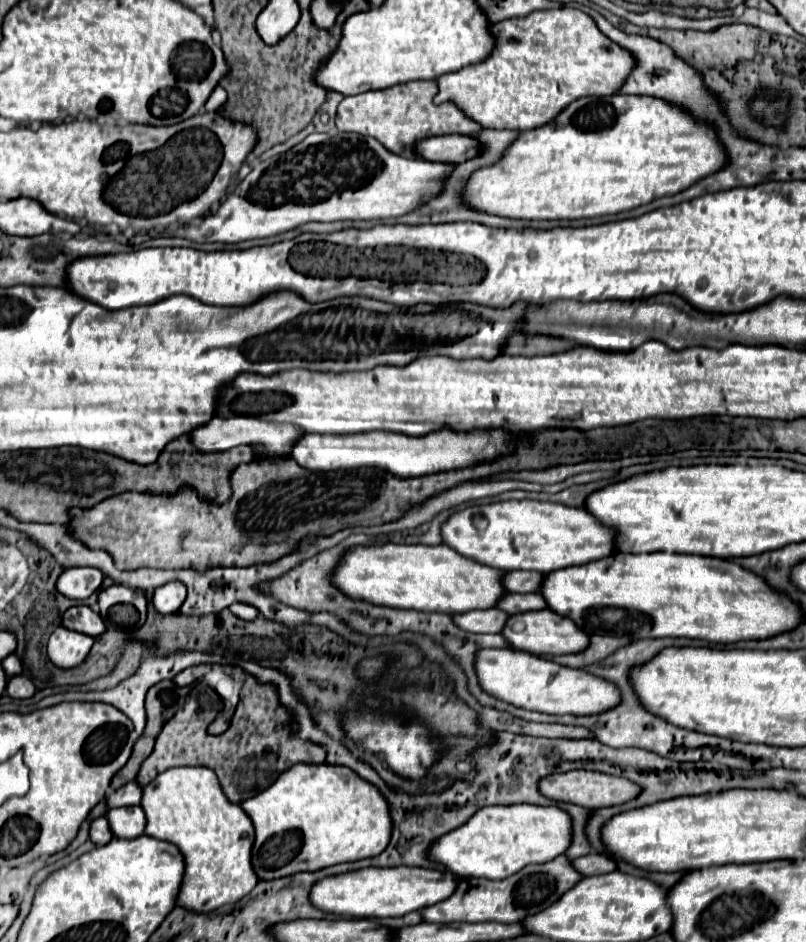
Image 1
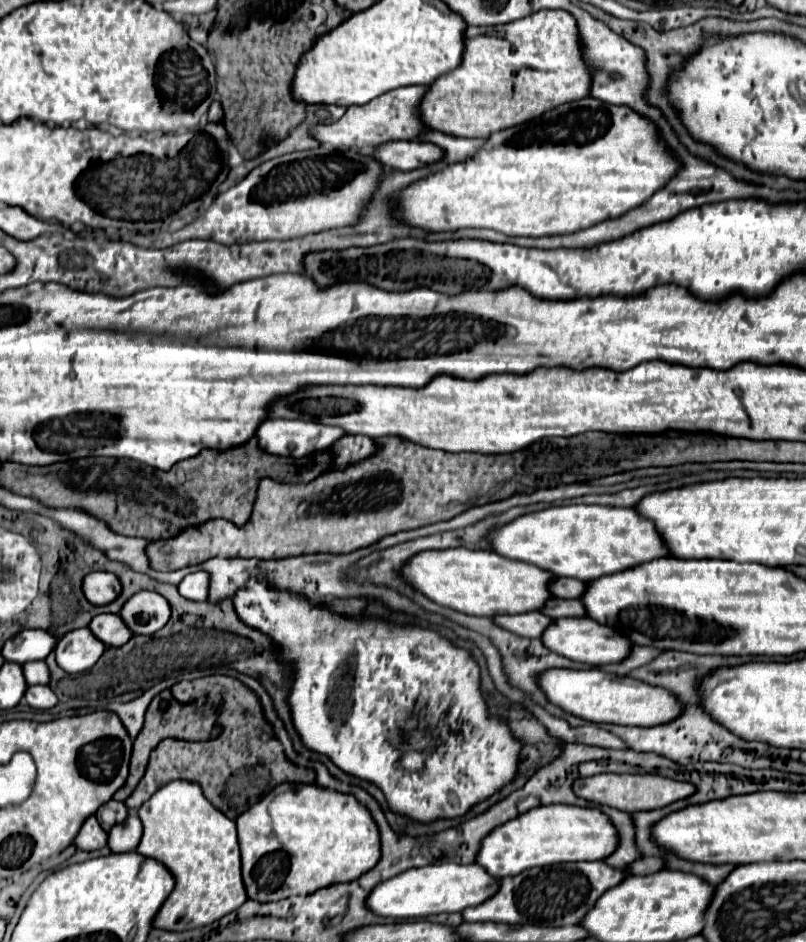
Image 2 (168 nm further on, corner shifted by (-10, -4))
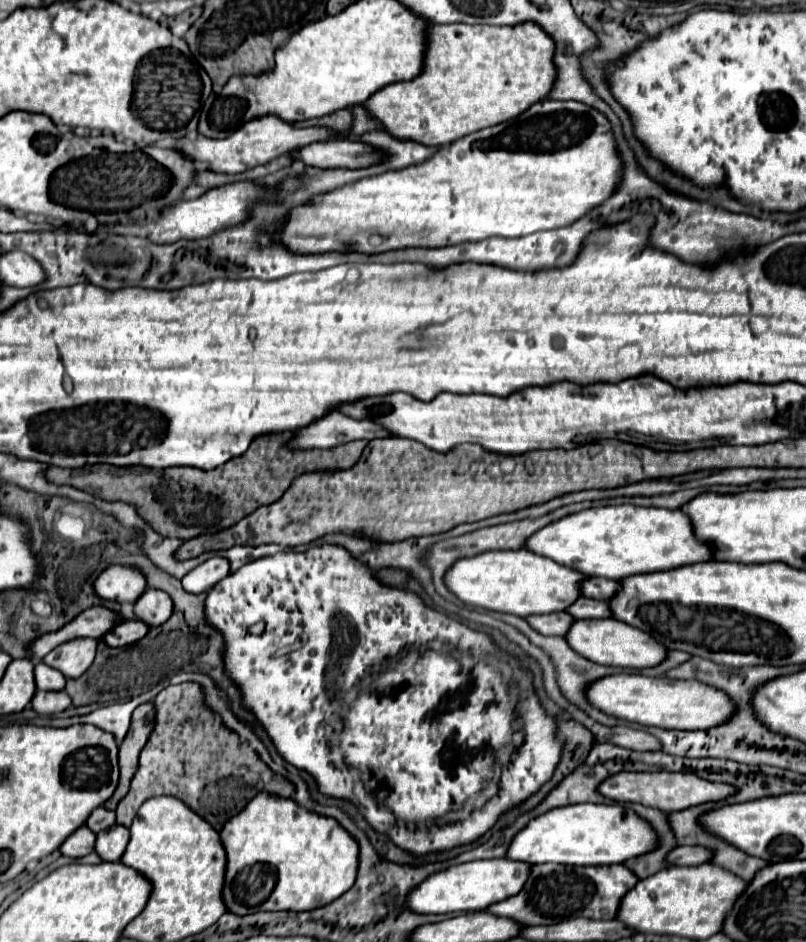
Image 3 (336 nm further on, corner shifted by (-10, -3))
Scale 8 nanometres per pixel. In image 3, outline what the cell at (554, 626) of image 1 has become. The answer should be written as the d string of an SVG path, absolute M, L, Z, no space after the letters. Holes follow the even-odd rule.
M612 617L608 619L580 619L570 625L570 631L566 633L566 641L578 655L586 657L588 661L594 661L598 665L612 665L612 667L654 667L666 657L664 645L660 645L656 639L652 639L648 633L642 633L640 629L634 629L622 621L616 621Z

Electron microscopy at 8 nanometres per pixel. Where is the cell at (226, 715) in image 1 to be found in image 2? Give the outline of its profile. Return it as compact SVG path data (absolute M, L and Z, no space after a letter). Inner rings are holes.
M170 690L160 692L160 694L150 702L150 706L148 706L148 710L146 710L144 726L142 726L140 734L138 734L136 740L134 740L128 780L126 780L126 784L122 786L122 790L118 790L118 792L114 794L114 800L124 802L124 800L132 794L132 790L136 788L136 784L140 782L140 778L142 778L142 774L144 774L144 770L146 770L146 762L148 762L150 752L152 752L162 740L166 740L166 738L188 738L188 734L192 734L192 736L190 736L192 740L208 740L208 738L218 736L218 730L220 730L220 728L216 728L216 726L212 724L212 712L208 710L208 714L204 714L202 704L194 704L194 706L190 706L190 704L180 704L180 702L176 702L176 700L172 698Z

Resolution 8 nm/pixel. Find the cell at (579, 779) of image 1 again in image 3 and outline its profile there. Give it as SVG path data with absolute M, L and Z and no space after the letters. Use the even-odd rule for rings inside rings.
M620 771L616 775L606 777L598 785L598 793L614 799L614 801L630 801L630 803L640 803L644 807L654 807L660 809L662 813L674 813L682 811L692 805L700 805L706 801L722 801L734 789L724 783L710 783L706 779L700 779L692 773L668 773L668 771L656 771L656 773L630 773L630 771Z

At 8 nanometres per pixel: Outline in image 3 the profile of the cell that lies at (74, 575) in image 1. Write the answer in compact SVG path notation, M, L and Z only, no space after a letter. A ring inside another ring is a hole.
M114 565L104 569L94 581L94 591L108 601L118 603L134 603L146 587L146 579L138 569Z

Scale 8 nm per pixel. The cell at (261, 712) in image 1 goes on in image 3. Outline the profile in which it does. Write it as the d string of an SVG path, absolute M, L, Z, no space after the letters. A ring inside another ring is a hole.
M170 685L156 695L154 703L158 711L156 729L140 753L140 767L132 779L128 795L116 807L116 823L128 827L146 799L156 795L174 795L186 801L190 809L206 817L206 821L220 831L230 817L238 815L248 801L260 793L260 781L262 789L268 793L294 797L294 783L284 779L280 773L274 773L256 751L248 753L248 743L212 713L204 703L202 685Z

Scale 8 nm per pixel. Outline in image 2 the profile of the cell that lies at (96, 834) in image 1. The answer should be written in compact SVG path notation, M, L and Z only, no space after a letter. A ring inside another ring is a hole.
M88 816L72 844L74 844L78 850L86 850L86 852L100 850L100 848L106 846L106 832L98 826L98 820L96 820L94 816Z

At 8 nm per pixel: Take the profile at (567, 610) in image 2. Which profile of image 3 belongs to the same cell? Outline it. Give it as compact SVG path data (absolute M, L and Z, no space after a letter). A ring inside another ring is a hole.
M578 597L566 609L566 613L570 613L574 619L604 619L604 617L612 615L606 601L596 601L596 599L588 599L588 597Z

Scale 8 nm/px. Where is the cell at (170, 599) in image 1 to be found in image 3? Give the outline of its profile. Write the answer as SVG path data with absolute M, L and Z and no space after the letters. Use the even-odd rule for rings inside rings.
M212 557L192 569L188 575L182 579L182 587L188 593L204 593L210 591L212 585L216 585L220 579L228 575L228 561L224 557Z

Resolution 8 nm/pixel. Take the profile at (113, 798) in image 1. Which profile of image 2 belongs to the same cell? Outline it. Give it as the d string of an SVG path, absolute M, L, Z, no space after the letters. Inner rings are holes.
M110 800L106 804L102 804L98 808L98 812L94 814L98 818L98 824L108 832L114 824L120 824L126 820L128 812L126 812L126 806L124 802L116 802L116 800Z

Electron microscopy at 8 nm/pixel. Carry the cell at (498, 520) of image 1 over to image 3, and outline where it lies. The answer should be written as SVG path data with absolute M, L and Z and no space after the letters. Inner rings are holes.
M606 505L590 507L548 523L524 541L524 549L574 569L586 577L624 579L636 573L668 571L712 559L712 549L694 539L690 519L680 511L638 507L638 505Z

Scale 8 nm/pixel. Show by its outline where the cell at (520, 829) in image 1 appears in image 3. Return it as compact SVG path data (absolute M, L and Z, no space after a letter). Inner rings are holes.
M580 803L580 805L566 805L558 809L550 809L546 815L534 817L508 845L506 857L512 861L524 863L566 863L566 865L614 865L624 863L626 859L638 857L658 845L656 833L652 827L640 819L632 809L624 809L620 805L594 805L594 803Z

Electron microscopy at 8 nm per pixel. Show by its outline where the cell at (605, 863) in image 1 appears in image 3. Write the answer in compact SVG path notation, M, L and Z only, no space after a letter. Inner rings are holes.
M676 847L666 855L668 865L702 865L712 857L704 847Z

